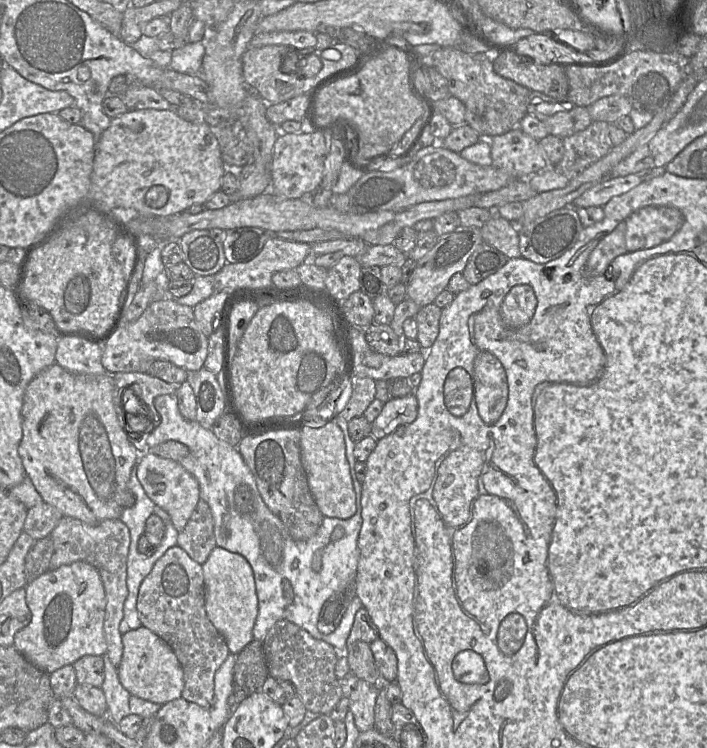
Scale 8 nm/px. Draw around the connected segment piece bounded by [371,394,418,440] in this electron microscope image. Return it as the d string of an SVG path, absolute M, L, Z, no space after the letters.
M415 394L390 399L372 423L371 435L380 440L393 434L400 426L411 424L418 415L418 402Z

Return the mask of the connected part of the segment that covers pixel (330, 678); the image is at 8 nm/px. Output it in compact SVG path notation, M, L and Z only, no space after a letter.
M280 620L268 631L262 646L269 675L276 680L290 681L307 710L328 715L343 697L340 681L335 675L341 653L330 644L314 638L289 620Z

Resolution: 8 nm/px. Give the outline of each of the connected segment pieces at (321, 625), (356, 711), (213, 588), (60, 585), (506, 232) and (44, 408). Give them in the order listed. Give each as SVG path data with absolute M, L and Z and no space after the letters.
M356 581L344 590L332 595L322 606L317 628L322 634L328 635L335 631L343 618L349 604L357 596Z
M359 679L349 696L349 710L353 713L355 725L360 732L374 728L374 709L378 694L379 686Z
M217 546L202 568L207 616L225 638L229 652L237 655L254 640L253 627L258 615L258 598L252 568L242 555Z
M76 561L55 570L48 570L27 584L26 604L31 612L31 621L14 636L13 646L31 663L51 674L55 670L72 664L85 655L103 656L107 651L104 636L106 595L99 572L92 565Z
M494 214L480 231L484 243L496 248L508 259L521 257L519 231L515 224Z
M57 363L39 372L28 383L21 407L22 438L18 454L26 475L31 479L43 501L57 508L63 516L88 524L120 519L123 511L122 494L129 490L131 471L140 460L140 452L133 446L119 424L113 404L114 374L75 374Z

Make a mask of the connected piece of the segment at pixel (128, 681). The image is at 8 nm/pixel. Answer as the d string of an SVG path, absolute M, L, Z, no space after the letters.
M141 626L122 635L123 655L118 677L131 695L163 705L182 697L184 672L173 649L158 635Z

